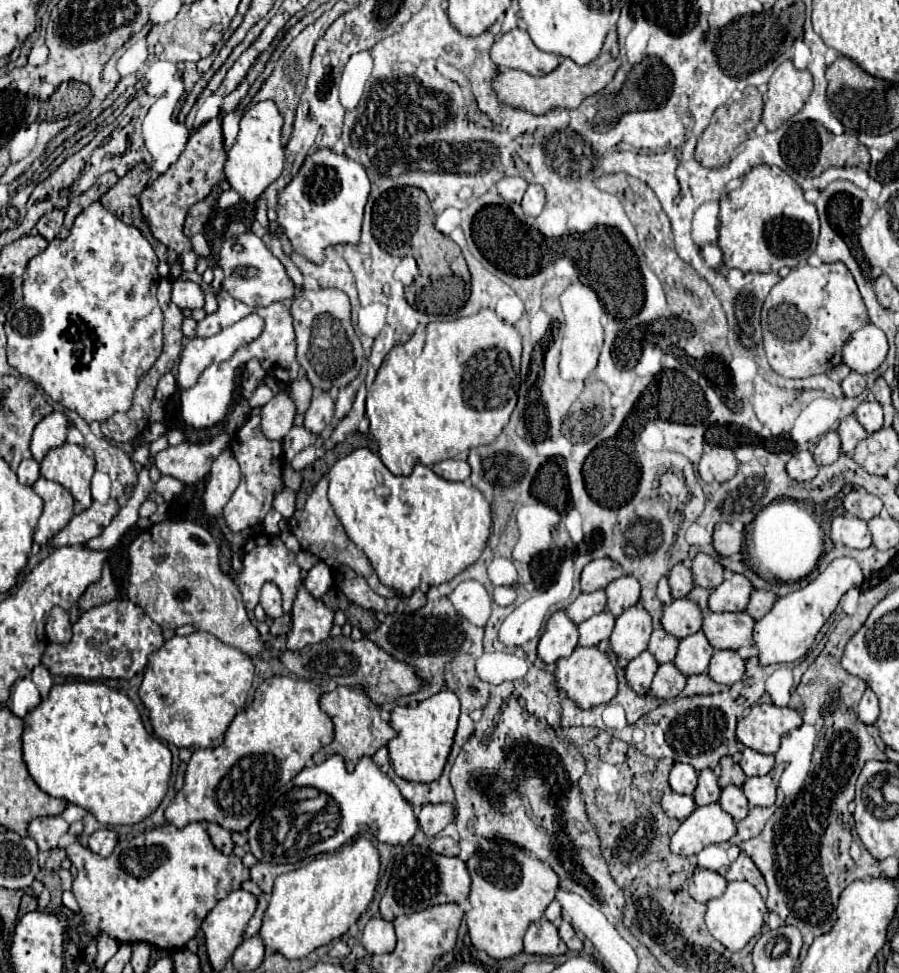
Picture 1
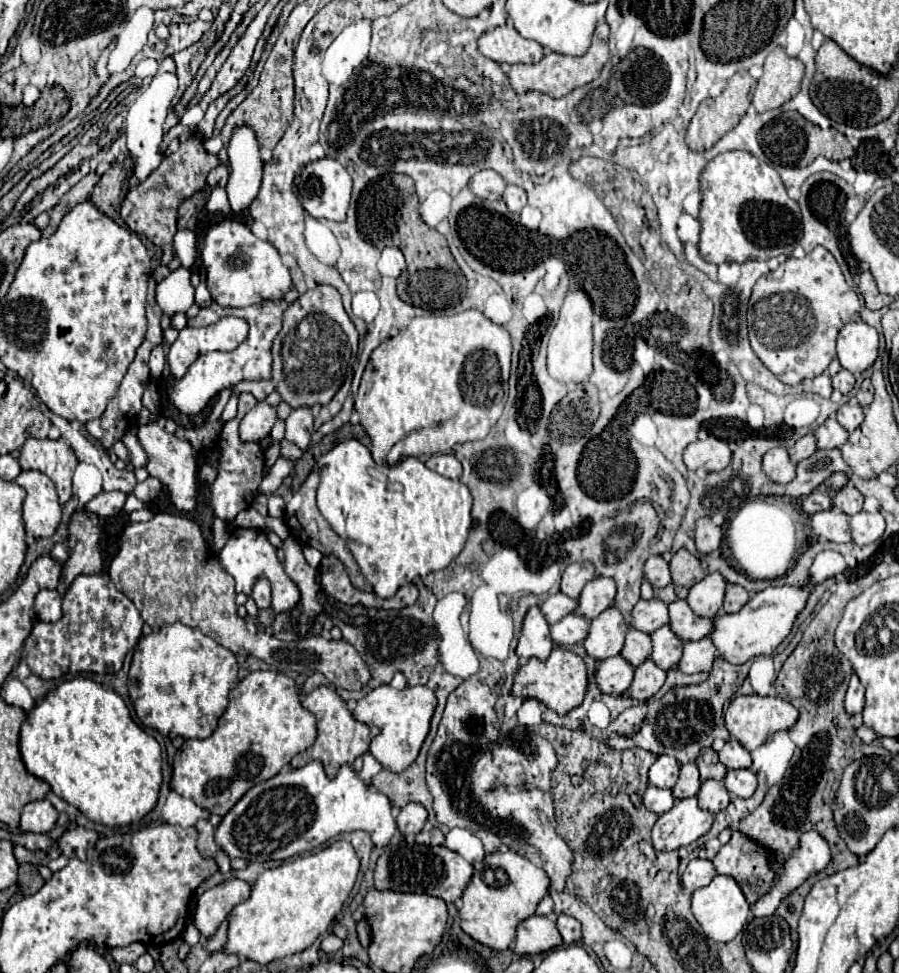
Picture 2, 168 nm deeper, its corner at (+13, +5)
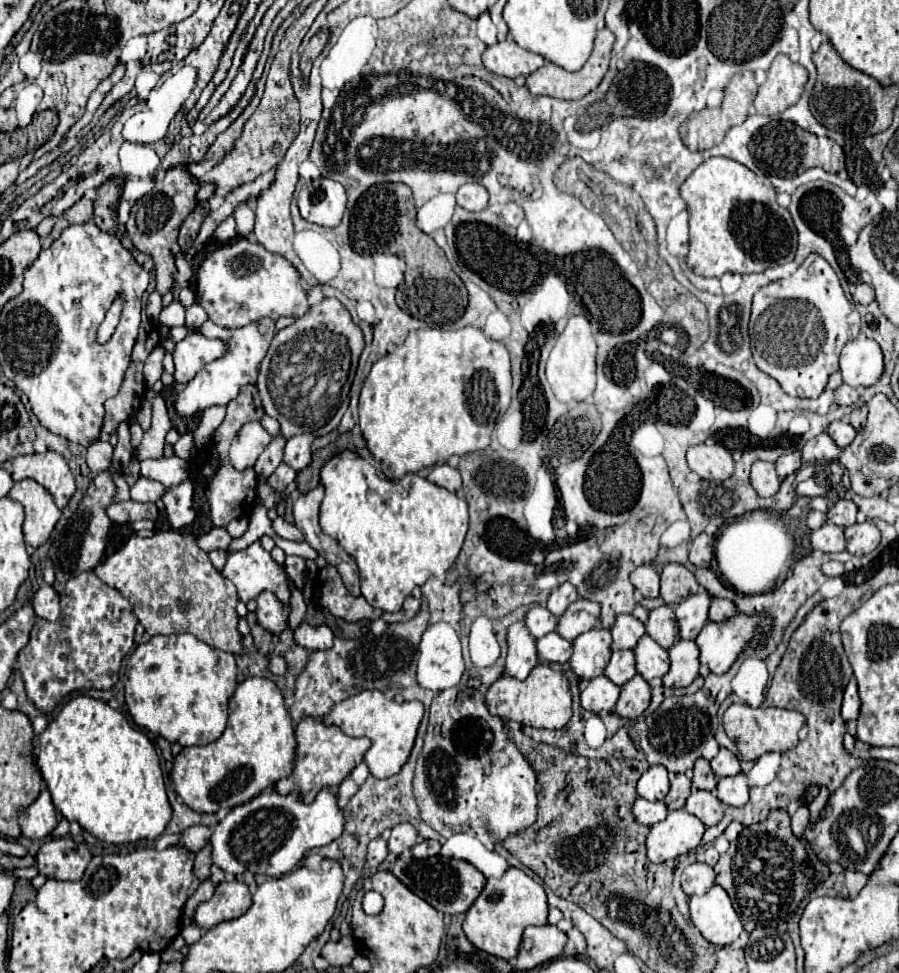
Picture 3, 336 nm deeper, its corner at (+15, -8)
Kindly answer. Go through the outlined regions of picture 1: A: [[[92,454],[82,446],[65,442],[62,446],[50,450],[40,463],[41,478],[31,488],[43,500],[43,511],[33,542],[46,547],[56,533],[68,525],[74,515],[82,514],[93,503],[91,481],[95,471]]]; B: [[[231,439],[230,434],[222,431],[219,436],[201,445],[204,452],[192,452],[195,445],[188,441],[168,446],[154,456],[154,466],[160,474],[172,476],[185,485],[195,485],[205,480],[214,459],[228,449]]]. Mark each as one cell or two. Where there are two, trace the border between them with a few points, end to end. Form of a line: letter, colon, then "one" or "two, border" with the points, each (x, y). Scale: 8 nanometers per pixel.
A: two, border (41, 477), (43, 476), (60, 483), (69, 492), (73, 499), (73, 512), (75, 514)
B: one

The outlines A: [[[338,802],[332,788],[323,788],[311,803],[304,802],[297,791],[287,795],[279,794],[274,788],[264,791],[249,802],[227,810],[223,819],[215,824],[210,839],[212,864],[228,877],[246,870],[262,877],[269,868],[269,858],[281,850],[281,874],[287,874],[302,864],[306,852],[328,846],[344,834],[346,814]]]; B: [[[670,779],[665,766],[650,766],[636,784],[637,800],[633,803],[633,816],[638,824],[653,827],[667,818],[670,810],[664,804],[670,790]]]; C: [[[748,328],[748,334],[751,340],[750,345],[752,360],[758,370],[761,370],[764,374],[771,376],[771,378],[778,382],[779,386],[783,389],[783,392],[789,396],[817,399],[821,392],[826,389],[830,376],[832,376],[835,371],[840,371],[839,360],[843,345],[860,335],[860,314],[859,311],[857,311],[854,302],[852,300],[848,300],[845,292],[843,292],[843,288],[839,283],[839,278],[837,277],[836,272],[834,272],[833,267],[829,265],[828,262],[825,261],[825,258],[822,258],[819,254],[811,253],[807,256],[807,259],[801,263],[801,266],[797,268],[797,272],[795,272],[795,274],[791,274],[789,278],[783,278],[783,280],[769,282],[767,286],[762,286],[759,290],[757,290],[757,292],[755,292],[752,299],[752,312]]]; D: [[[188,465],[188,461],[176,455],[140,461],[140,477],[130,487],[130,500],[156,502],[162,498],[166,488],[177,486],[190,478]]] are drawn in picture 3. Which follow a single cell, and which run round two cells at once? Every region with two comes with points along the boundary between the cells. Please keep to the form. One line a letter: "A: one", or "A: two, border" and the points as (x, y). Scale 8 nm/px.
A: one
B: two, border (638, 797), (644, 797), (651, 801), (663, 801)
C: one
D: two, border (140, 477), (144, 476), (158, 480), (166, 487)

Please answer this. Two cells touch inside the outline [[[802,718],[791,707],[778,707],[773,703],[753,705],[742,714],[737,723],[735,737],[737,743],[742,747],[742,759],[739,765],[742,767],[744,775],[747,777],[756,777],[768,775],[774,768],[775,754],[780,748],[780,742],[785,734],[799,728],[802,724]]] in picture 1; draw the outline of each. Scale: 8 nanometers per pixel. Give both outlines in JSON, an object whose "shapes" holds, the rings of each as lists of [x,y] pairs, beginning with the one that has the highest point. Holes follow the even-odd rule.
{"shapes":[[[[758,703],[749,708],[746,714],[742,714],[737,723],[735,737],[741,747],[775,755],[782,737],[799,728],[802,721],[798,712],[791,707]]],[[[747,747],[740,749],[742,759],[739,761],[739,765],[742,767],[745,776],[756,777],[768,775],[768,772],[774,768],[774,755],[762,754]]]]}

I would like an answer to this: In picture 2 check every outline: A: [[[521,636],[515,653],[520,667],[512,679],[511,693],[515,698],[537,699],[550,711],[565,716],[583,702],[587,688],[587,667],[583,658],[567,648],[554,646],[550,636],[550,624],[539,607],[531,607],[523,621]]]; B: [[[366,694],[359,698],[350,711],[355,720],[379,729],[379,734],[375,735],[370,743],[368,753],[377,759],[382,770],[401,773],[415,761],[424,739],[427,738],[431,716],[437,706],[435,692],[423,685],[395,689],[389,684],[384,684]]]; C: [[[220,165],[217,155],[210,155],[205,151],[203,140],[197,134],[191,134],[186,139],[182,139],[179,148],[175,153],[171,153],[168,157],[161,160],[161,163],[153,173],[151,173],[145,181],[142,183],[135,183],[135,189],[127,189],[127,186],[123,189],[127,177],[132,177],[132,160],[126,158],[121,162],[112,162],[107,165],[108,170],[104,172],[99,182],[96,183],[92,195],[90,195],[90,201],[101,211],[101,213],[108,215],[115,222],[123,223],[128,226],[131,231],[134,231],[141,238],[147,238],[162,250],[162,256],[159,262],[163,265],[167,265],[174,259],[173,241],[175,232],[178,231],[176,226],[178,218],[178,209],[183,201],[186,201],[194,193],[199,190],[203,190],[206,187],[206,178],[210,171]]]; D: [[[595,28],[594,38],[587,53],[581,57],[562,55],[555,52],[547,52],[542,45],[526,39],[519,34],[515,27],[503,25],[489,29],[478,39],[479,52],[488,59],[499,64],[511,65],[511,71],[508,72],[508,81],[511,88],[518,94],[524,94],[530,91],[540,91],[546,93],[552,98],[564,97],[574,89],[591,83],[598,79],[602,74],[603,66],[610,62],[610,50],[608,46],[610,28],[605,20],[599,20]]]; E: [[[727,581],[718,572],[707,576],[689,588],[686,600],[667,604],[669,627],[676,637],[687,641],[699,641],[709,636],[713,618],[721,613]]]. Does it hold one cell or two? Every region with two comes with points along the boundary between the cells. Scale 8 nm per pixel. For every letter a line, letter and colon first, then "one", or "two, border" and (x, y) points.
A: two, border (554, 646), (544, 659), (531, 657), (520, 664)
B: one
C: two, border (127, 189), (119, 209), (119, 216), (123, 222)
D: two, border (544, 56), (534, 63), (517, 62), (511, 66)
E: two, border (687, 599), (688, 606), (696, 614), (712, 618)

